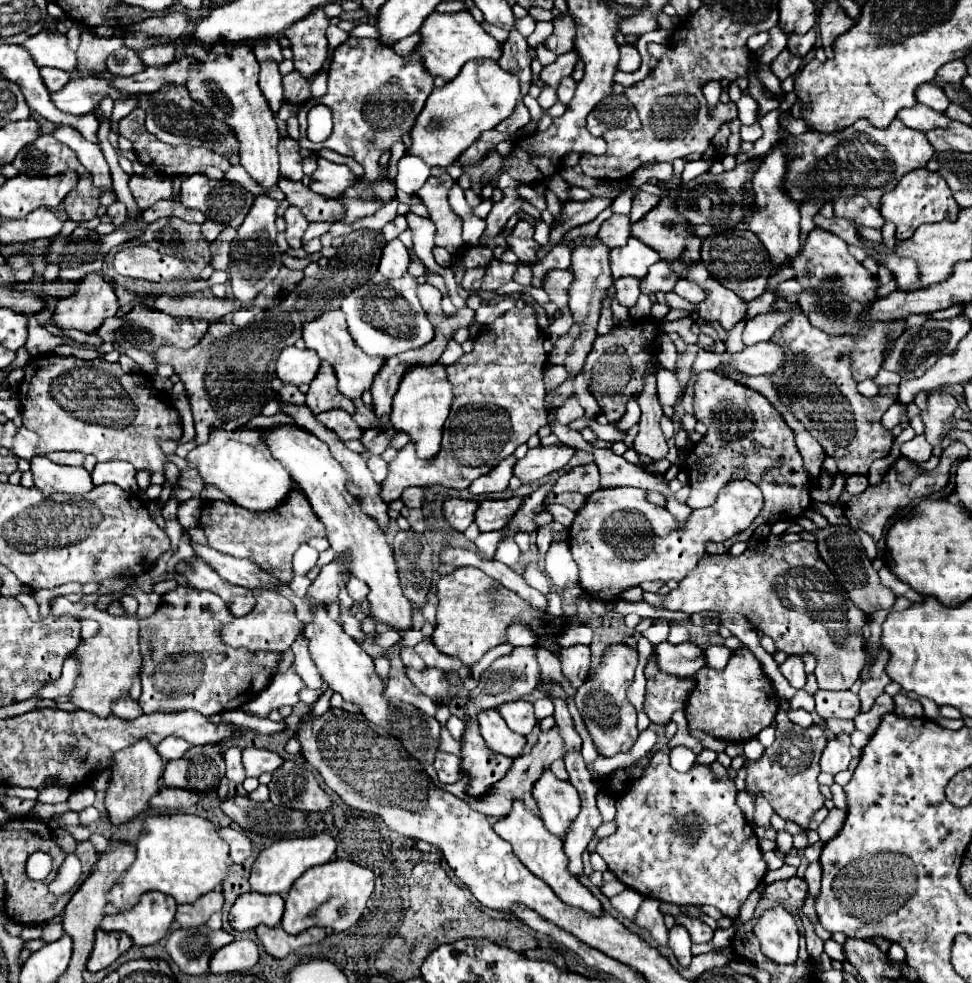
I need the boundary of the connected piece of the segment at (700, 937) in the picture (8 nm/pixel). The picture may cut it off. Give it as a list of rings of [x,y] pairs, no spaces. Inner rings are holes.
[[[680,915],[680,917],[676,917],[676,923],[684,925],[688,929],[688,933],[692,937],[692,943],[706,943],[706,941],[712,939],[714,931],[700,919],[690,919],[686,915]]]

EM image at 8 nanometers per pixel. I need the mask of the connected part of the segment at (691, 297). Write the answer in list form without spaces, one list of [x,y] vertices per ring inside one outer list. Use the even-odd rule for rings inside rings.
[[[678,279],[676,287],[674,287],[674,293],[688,299],[690,303],[700,303],[704,299],[704,291],[696,283],[686,281],[686,279]]]

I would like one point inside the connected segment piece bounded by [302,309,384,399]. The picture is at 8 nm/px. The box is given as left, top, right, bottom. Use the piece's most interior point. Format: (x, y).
(328, 335)

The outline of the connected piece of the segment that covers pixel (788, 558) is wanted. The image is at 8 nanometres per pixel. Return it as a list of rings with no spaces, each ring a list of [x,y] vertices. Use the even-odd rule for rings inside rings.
[[[768,537],[768,539],[760,541],[754,551],[746,549],[738,557],[730,557],[728,553],[704,555],[704,559],[700,559],[696,569],[690,571],[680,581],[680,585],[676,589],[672,589],[668,595],[643,592],[643,599],[656,609],[680,611],[686,615],[706,613],[706,611],[740,613],[748,619],[753,627],[764,631],[764,635],[772,637],[780,651],[784,651],[788,655],[812,653],[818,661],[816,677],[818,677],[820,689],[836,689],[836,691],[838,689],[850,689],[854,685],[854,681],[858,681],[858,675],[866,663],[864,637],[860,633],[860,629],[866,623],[866,615],[860,609],[856,609],[852,599],[840,587],[836,575],[832,575],[832,571],[828,571],[826,563],[820,559],[816,545],[808,543],[808,541],[782,543],[780,537],[776,537],[776,539]]]

